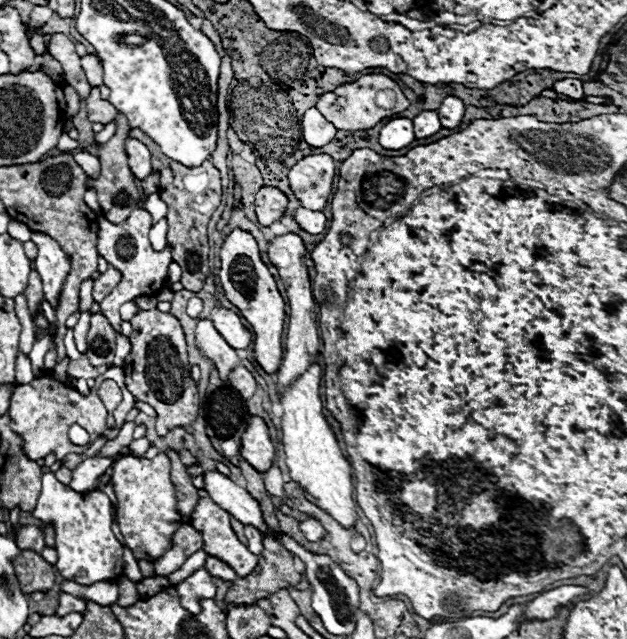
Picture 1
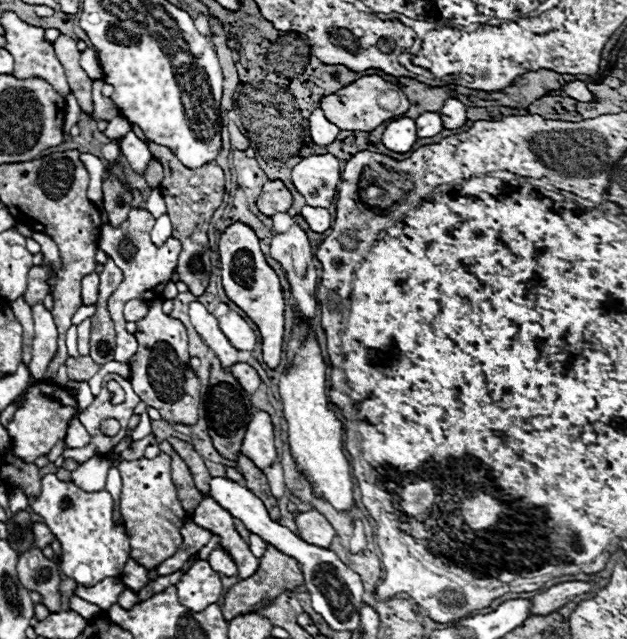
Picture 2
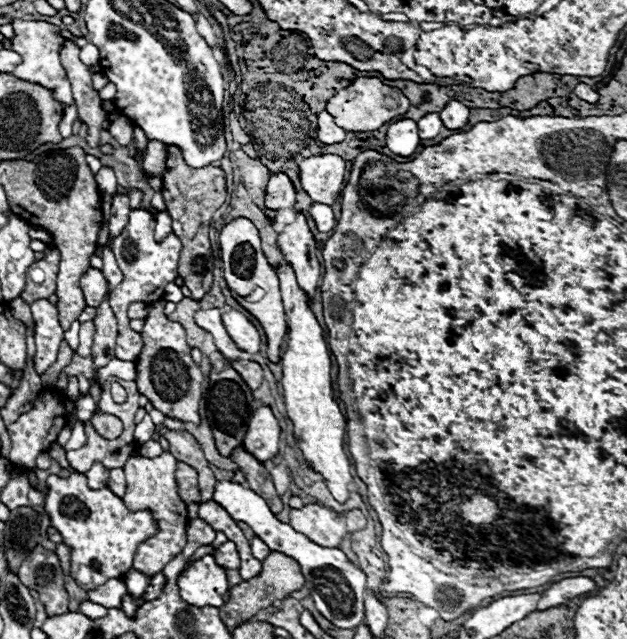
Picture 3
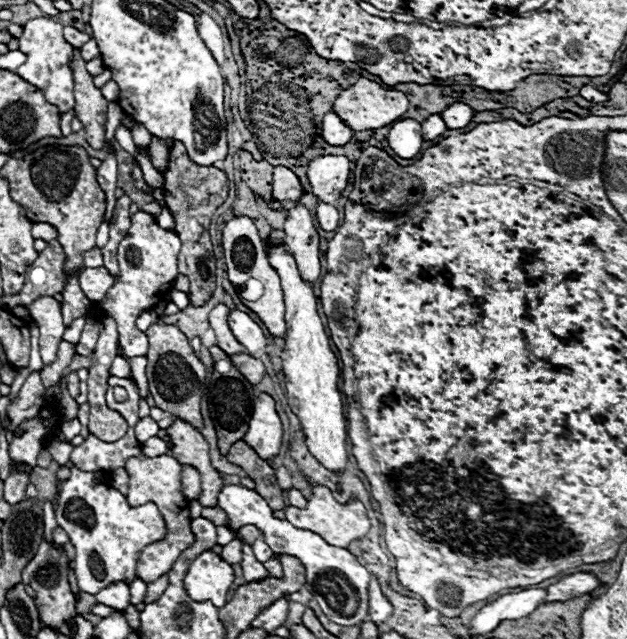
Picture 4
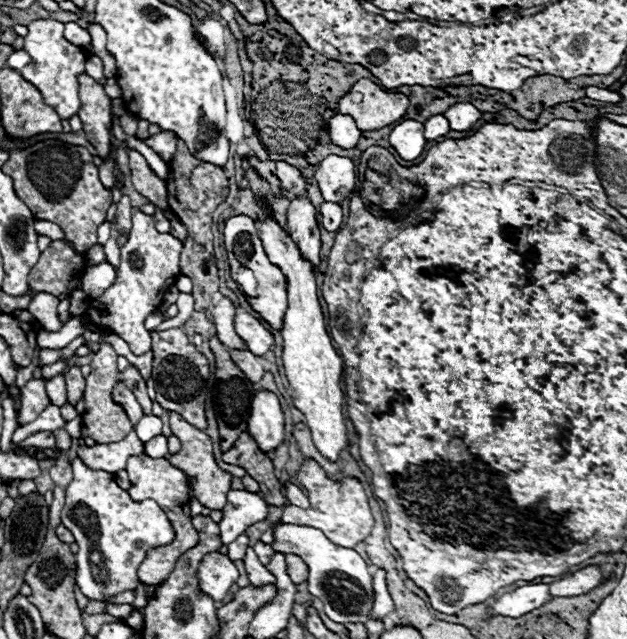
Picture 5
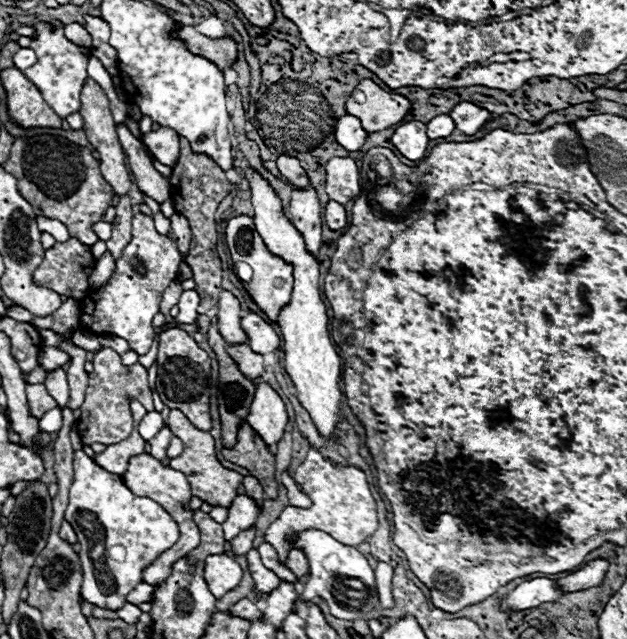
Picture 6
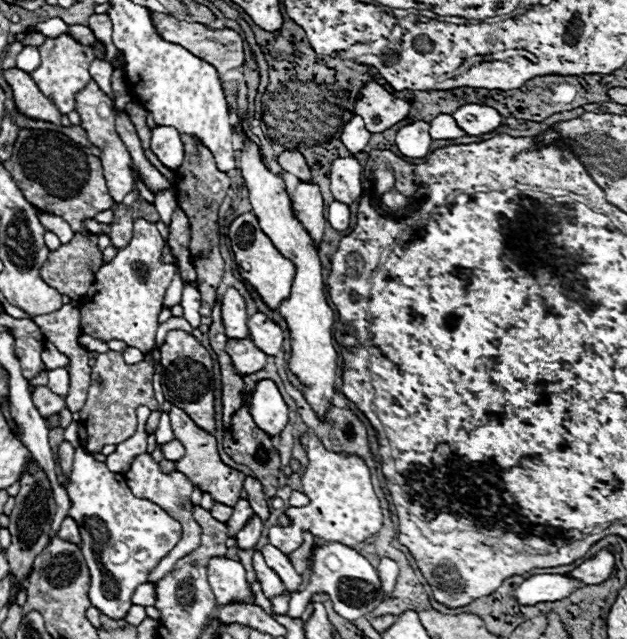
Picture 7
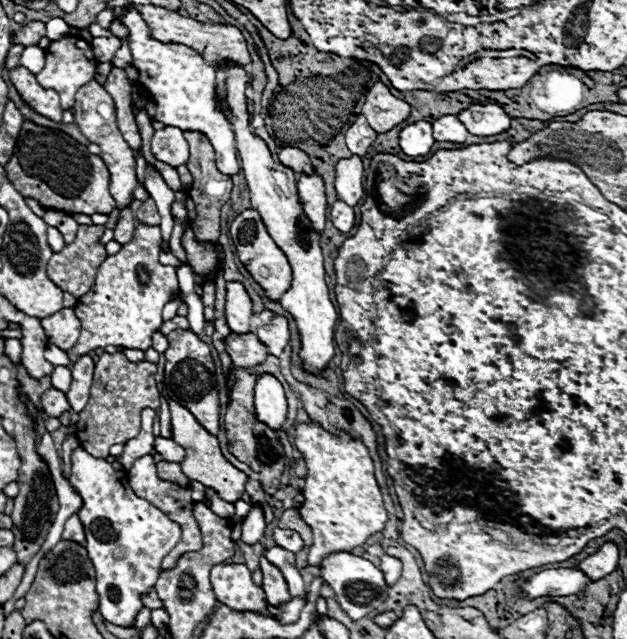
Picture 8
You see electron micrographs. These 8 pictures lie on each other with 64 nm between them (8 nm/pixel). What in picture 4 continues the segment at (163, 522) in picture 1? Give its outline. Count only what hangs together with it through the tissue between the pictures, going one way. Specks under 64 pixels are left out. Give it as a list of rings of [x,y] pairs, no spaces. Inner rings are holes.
[[[140,454],[140,456],[128,458],[124,468],[130,478],[130,490],[126,494],[130,506],[154,502],[158,506],[158,510],[164,514],[164,520],[168,526],[168,538],[146,546],[136,564],[138,578],[142,578],[144,582],[154,582],[162,574],[168,574],[172,564],[176,562],[176,558],[194,544],[194,534],[190,528],[192,520],[190,520],[190,512],[188,512],[188,500],[182,494],[182,478],[180,478],[182,466],[178,466],[178,462],[174,458],[170,458],[168,454],[156,456],[156,458],[148,458],[148,456]]]

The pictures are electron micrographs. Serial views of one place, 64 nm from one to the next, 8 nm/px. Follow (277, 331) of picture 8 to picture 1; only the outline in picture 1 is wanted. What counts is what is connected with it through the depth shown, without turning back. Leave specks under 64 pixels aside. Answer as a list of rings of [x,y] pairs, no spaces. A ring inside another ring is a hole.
[[[220,308],[210,318],[214,320],[214,326],[222,334],[222,338],[230,342],[230,346],[234,346],[236,350],[246,350],[252,346],[252,332],[242,324],[238,314],[226,308]]]

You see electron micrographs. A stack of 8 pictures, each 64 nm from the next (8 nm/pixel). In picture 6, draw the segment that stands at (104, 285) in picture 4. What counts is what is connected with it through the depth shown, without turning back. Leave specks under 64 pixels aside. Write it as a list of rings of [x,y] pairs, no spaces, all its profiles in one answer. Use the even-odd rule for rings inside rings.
[[[104,252],[104,254],[98,258],[94,272],[90,274],[90,288],[100,288],[100,286],[104,286],[104,284],[110,280],[112,270],[114,270],[114,256],[112,256],[110,252]]]

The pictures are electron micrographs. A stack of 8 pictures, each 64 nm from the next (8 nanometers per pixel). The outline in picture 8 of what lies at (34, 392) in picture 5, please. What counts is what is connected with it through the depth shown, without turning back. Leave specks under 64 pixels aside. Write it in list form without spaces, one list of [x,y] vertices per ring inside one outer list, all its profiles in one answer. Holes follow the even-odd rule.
[[[56,388],[48,390],[48,392],[42,396],[42,408],[44,408],[46,416],[56,416],[56,418],[62,416],[64,412],[72,412],[66,394],[60,392],[60,390],[56,390]]]

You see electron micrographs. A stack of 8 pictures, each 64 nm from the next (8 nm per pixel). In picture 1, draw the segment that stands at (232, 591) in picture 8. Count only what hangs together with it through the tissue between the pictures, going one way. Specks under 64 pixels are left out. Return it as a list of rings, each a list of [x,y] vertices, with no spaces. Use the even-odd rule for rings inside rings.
[[[198,568],[192,576],[188,576],[184,582],[174,586],[180,602],[186,610],[190,610],[192,614],[198,614],[202,610],[200,600],[212,600],[216,596],[216,584],[214,584],[214,576],[202,568]]]

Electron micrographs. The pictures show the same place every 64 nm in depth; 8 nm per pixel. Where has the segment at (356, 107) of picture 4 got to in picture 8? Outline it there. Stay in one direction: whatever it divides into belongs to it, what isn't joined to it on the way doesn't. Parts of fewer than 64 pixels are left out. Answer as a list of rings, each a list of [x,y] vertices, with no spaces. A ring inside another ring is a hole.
[[[376,82],[366,94],[362,116],[378,134],[384,134],[410,116],[410,104],[392,96],[382,82]]]

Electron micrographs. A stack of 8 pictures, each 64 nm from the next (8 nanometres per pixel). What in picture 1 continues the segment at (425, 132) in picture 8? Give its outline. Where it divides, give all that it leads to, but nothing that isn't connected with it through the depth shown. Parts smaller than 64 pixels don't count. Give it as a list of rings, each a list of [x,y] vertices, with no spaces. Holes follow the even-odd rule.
[[[394,118],[380,130],[380,144],[386,150],[402,150],[414,142],[414,124],[408,118]]]

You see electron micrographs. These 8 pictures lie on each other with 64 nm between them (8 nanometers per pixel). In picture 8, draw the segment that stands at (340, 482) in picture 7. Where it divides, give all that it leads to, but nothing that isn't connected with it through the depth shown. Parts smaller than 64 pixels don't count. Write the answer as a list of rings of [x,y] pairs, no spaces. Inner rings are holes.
[[[306,422],[306,424],[296,424],[294,446],[298,448],[298,452],[302,452],[308,468],[304,484],[304,504],[298,508],[298,512],[304,518],[304,522],[312,528],[314,536],[308,554],[309,565],[318,564],[326,554],[334,554],[336,550],[350,552],[352,548],[366,544],[366,540],[372,534],[384,530],[388,522],[388,510],[384,508],[382,492],[374,476],[374,462],[362,440],[352,440],[348,432],[328,432],[318,422]],[[276,528],[274,530],[274,540],[284,550],[290,550],[290,552],[300,552],[302,550],[302,538],[294,530],[280,530],[280,528]]]

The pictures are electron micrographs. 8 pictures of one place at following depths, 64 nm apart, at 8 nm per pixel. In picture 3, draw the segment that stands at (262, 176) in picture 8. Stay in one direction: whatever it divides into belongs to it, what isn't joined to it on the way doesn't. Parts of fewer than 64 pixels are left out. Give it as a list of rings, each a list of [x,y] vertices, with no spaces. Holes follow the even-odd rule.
[[[288,262],[276,268],[280,278],[280,290],[284,298],[288,336],[286,336],[286,352],[282,356],[282,388],[286,400],[286,412],[294,422],[294,436],[302,454],[308,462],[312,462],[314,470],[320,472],[338,502],[348,498],[348,486],[352,484],[350,460],[344,452],[344,436],[346,436],[346,418],[338,406],[332,388],[332,360],[330,350],[324,338],[324,330],[318,324],[310,304],[308,294],[298,286],[296,274]]]

